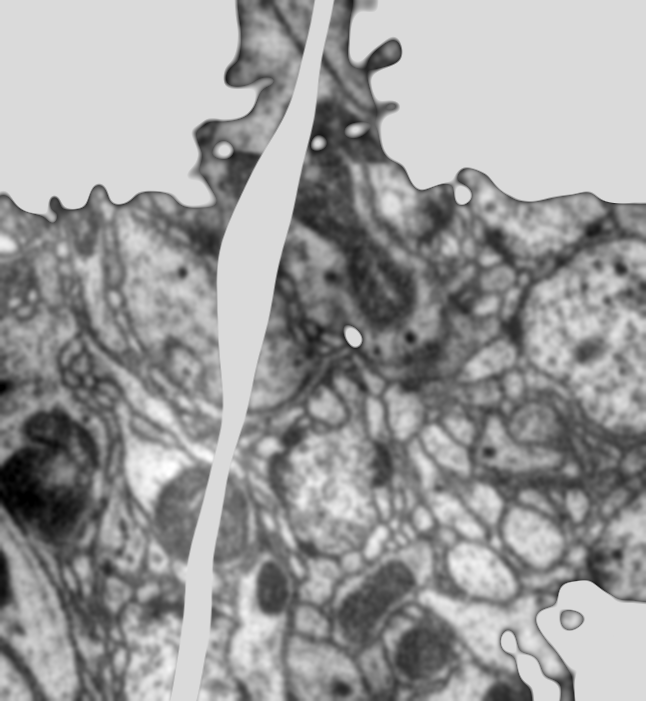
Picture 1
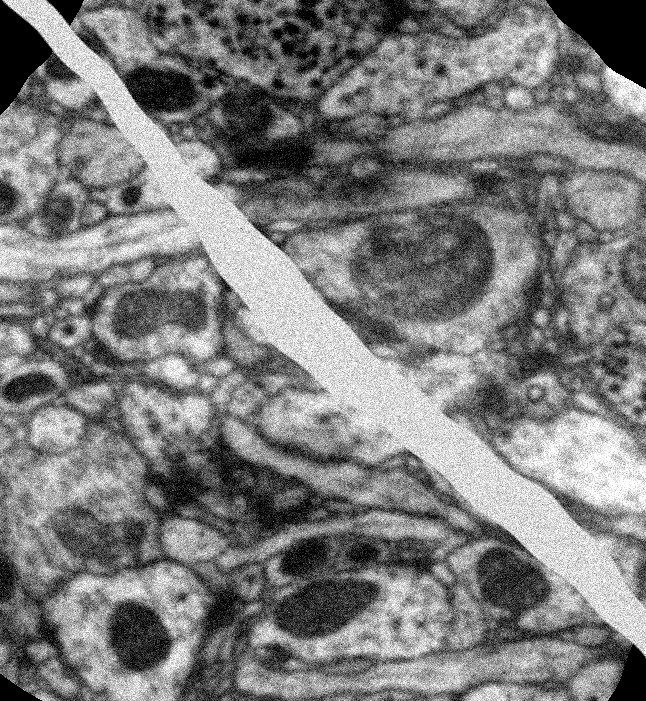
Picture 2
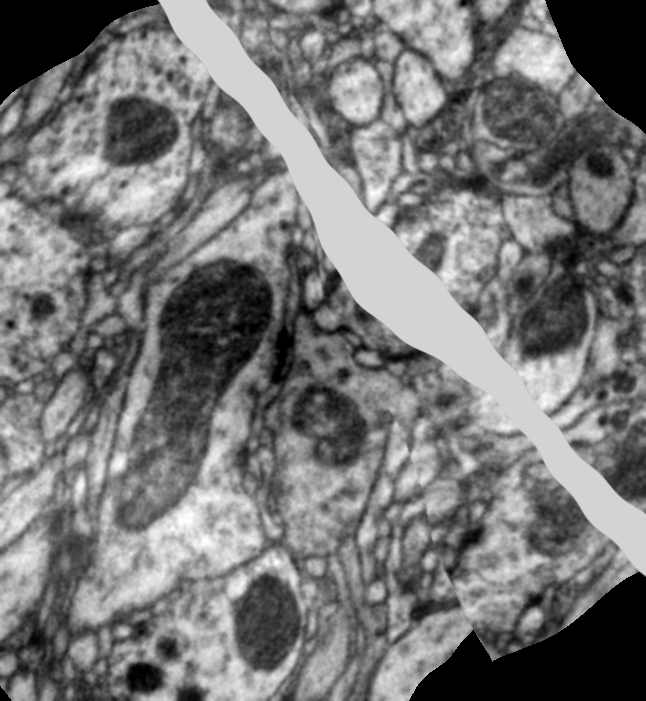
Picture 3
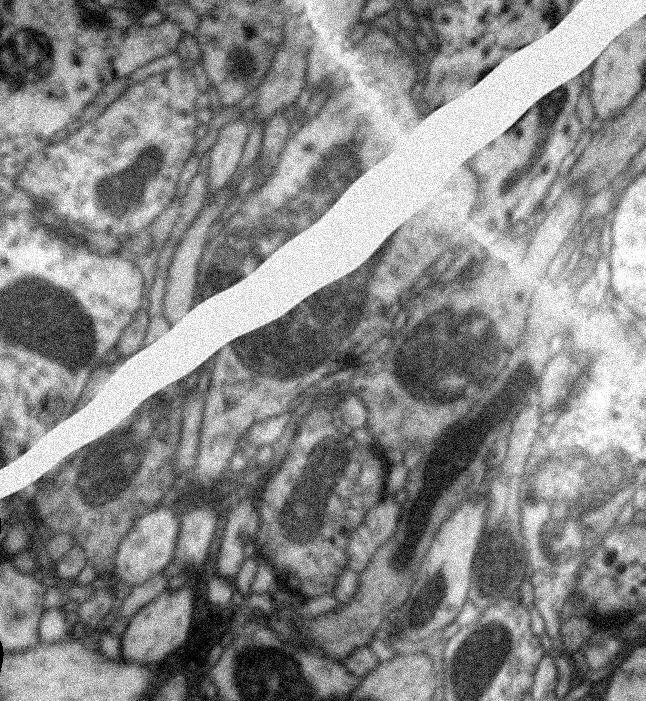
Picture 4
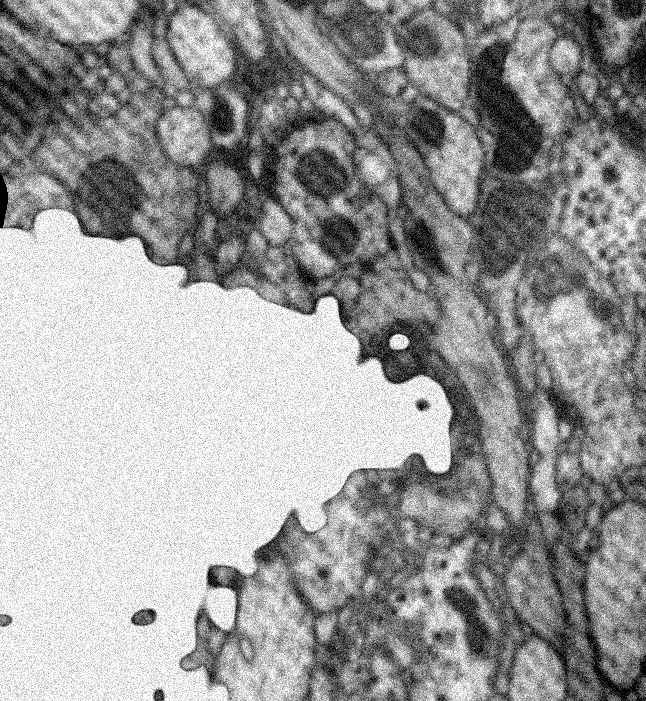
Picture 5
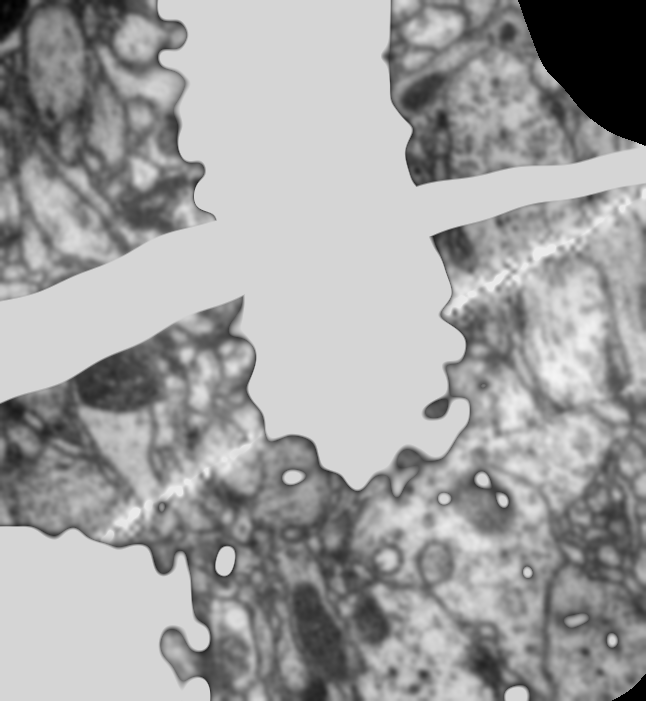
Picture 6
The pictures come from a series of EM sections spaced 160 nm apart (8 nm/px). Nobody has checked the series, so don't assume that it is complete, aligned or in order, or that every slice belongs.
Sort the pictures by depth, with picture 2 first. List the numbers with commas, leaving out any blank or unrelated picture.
2, 5, 4, 3, 1, 6

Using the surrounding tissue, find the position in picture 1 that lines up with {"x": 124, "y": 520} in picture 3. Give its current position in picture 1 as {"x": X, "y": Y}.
{"x": 327, "y": 105}

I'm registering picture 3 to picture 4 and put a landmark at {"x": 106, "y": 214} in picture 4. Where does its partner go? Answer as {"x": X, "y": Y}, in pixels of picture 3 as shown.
{"x": 57, "y": 258}

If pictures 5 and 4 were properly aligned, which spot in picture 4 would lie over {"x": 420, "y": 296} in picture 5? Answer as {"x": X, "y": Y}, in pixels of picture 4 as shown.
{"x": 431, "y": 428}

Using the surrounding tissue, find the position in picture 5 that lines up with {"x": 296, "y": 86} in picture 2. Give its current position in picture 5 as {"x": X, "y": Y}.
{"x": 556, "y": 249}

